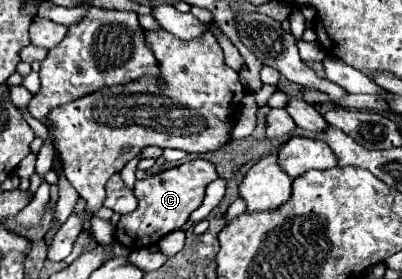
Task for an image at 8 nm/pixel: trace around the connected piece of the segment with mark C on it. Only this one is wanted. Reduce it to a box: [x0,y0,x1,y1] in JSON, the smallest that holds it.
[114,160,218,252]

